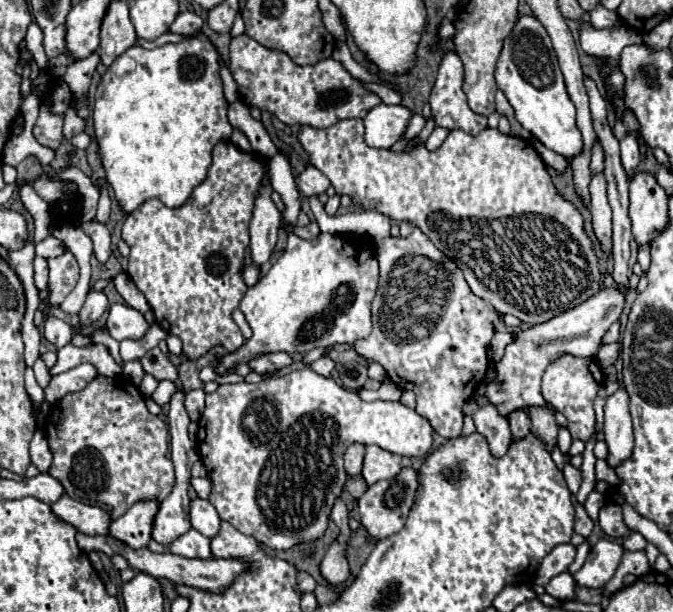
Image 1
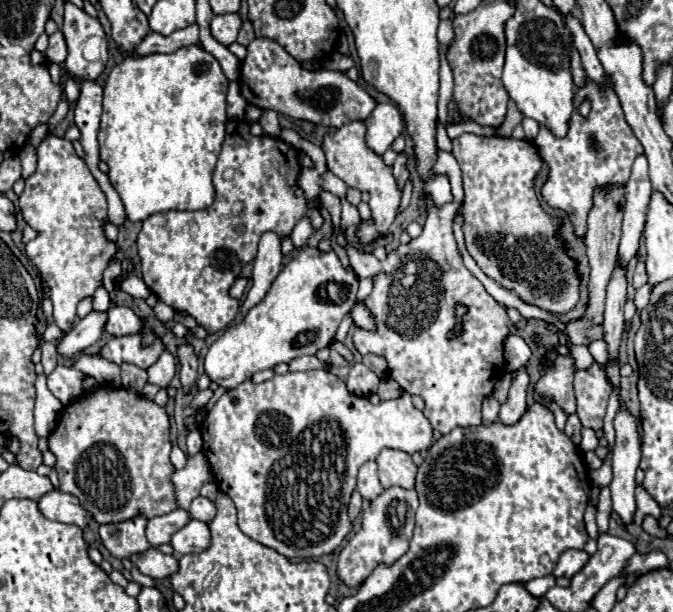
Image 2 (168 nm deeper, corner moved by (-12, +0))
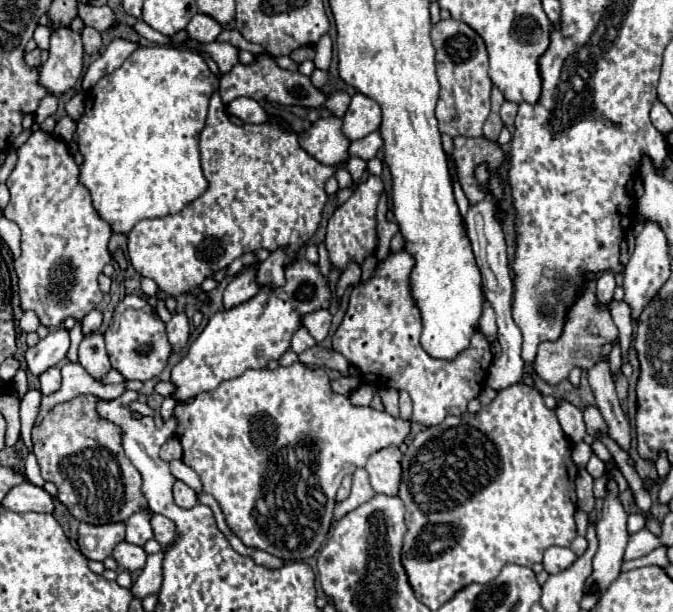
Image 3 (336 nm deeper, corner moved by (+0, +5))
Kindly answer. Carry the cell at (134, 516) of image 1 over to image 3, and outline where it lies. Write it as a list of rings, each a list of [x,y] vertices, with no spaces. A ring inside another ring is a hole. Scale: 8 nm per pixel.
[[[80,523],[78,527],[78,549],[86,559],[104,561],[110,557],[116,543],[124,541],[124,523],[108,525],[88,525]]]

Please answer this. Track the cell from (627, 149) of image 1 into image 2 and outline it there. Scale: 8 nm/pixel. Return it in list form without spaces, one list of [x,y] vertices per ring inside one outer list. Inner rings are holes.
[[[640,154],[632,164],[630,180],[626,182],[626,208],[624,208],[624,224],[620,240],[622,264],[628,264],[632,256],[636,256],[638,252],[650,194],[652,194],[652,184],[648,178],[648,160],[644,154]]]

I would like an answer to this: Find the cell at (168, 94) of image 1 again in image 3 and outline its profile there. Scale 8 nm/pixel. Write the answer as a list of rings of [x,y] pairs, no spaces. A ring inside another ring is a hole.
[[[138,47],[114,73],[104,75],[90,91],[90,111],[86,111],[76,129],[78,149],[84,157],[78,181],[90,191],[92,205],[114,233],[128,235],[142,219],[166,217],[182,211],[198,199],[208,181],[200,167],[198,137],[204,129],[210,95],[218,89],[214,75],[198,51],[186,47]]]

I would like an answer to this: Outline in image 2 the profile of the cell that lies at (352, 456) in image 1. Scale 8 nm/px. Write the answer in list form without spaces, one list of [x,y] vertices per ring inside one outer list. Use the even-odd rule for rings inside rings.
[[[368,460],[360,466],[358,472],[358,484],[356,490],[366,498],[366,500],[374,500],[378,494],[382,494],[382,486],[378,482],[378,472],[376,472],[376,462]]]

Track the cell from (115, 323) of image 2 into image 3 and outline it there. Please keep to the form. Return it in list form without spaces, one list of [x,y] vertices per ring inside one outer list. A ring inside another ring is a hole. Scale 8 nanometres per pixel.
[[[98,309],[90,311],[84,319],[80,319],[80,325],[82,325],[82,335],[84,337],[96,333],[100,329],[100,325],[102,325],[102,313]]]

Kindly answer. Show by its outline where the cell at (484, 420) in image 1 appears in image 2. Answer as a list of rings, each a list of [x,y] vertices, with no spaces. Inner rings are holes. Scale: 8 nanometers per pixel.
[[[524,368],[518,370],[518,374],[514,376],[514,382],[512,382],[512,388],[510,388],[510,394],[508,394],[508,400],[500,406],[500,412],[498,412],[498,420],[504,424],[504,426],[512,426],[520,420],[520,416],[524,416],[526,412],[526,390],[528,390],[528,374]]]

